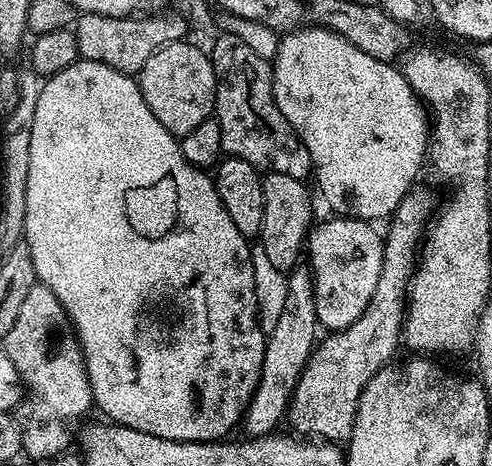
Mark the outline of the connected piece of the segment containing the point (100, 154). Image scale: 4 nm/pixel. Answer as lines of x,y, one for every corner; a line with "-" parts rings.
79,59
72,66
60,70
56,75
49,77
43,83
40,102
36,102
36,118
32,122
32,159
28,162
28,210
26,211
26,231
24,243
32,254
32,266
37,283
43,284
52,294
56,294
59,306
66,313
66,319
72,325
72,331
78,337
78,346
82,353
86,377
90,383
90,392
94,395
94,404
103,412
107,421
122,424
125,428
140,430
152,434
156,438
165,440
189,440
191,442
218,442
226,436
234,427
239,427
243,419
243,413
249,406
251,396
257,388
258,379
261,377
262,363
264,362
264,350
266,349
267,333
258,319
258,303
256,302
256,282
252,278
252,258
249,247
244,246
244,237
234,231
232,218
226,216
225,210
220,207
218,191
213,179
203,169
189,164
182,153
182,145
160,122
156,122
156,114
148,110
148,102
144,102
144,94
140,94
138,81
134,76
126,76
123,72
112,70
100,62

